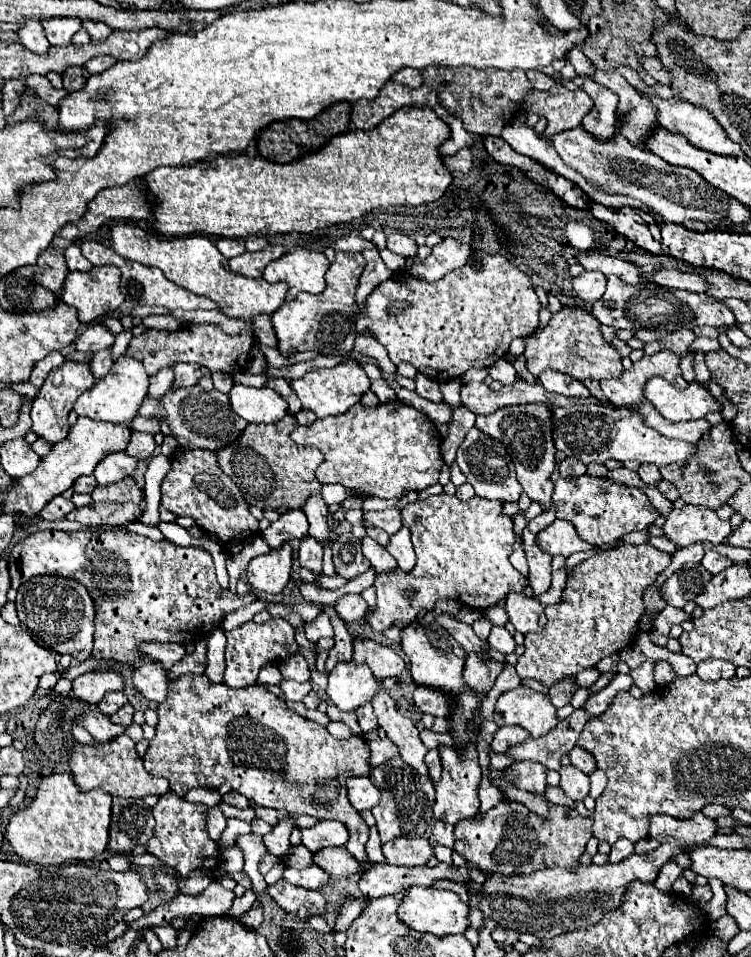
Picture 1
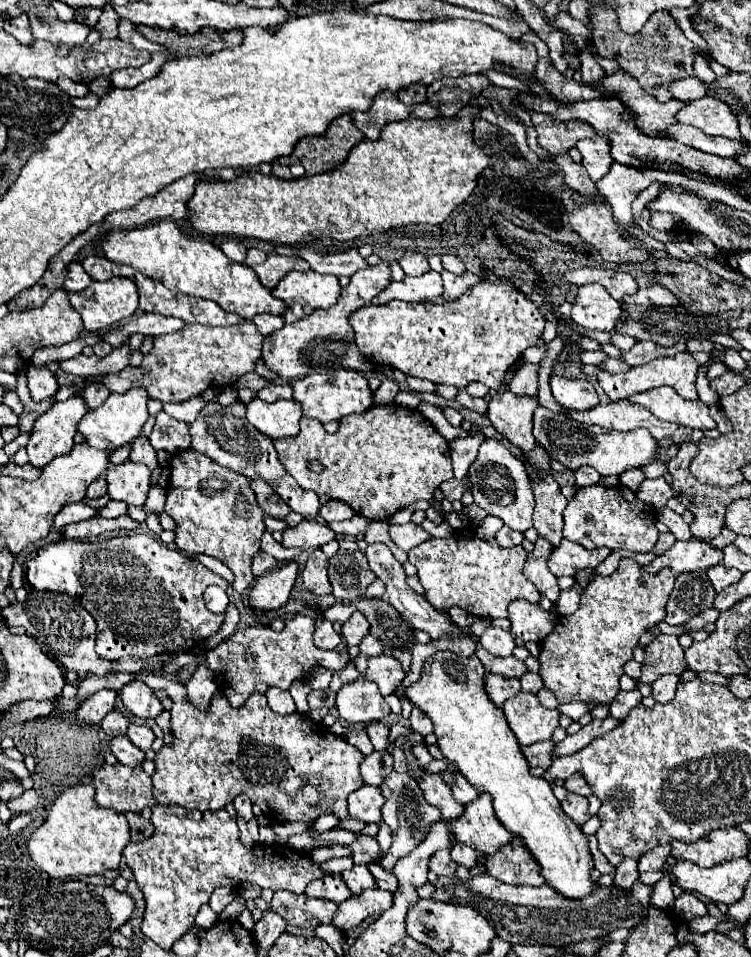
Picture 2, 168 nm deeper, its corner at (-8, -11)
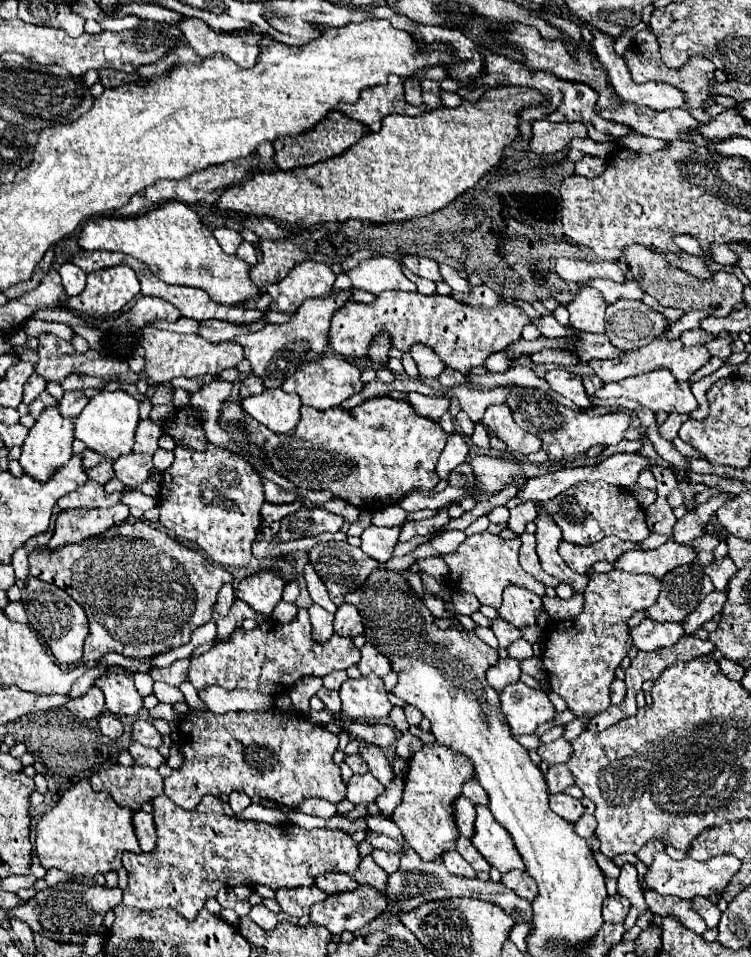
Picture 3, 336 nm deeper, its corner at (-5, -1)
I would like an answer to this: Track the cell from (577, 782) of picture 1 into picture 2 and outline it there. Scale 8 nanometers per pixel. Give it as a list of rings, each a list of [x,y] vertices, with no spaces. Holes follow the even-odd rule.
[[[569,794],[563,802],[561,802],[561,808],[563,812],[579,826],[583,826],[587,820],[589,820],[589,812],[587,812],[587,798],[583,796],[577,796],[577,794]]]

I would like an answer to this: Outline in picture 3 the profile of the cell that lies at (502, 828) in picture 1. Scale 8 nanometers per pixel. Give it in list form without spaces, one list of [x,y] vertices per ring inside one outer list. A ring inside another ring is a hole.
[[[512,870],[508,874],[502,874],[502,880],[508,888],[512,888],[518,896],[526,898],[526,900],[534,900],[536,898],[536,882],[532,882],[532,876],[528,874],[528,870],[520,872],[520,870]]]

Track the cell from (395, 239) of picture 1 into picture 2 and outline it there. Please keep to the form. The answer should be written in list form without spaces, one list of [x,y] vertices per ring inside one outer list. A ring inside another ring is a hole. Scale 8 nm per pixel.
[[[423,254],[403,256],[403,258],[399,260],[399,264],[401,264],[401,268],[403,268],[403,272],[405,272],[407,276],[421,276],[421,274],[425,274],[425,272],[431,270],[431,268],[429,268],[429,262],[427,262],[427,256],[423,256]]]

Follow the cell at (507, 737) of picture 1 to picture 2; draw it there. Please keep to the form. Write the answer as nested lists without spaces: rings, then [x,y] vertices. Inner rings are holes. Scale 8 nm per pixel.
[[[545,740],[545,742],[537,742],[533,746],[525,746],[523,754],[525,754],[529,766],[549,768],[551,762],[553,762],[553,750],[555,750],[555,742],[553,740]]]

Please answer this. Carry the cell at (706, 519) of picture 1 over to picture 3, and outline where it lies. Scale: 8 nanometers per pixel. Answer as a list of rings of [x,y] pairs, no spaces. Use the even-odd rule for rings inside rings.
[[[668,540],[656,550],[628,550],[616,562],[614,568],[632,574],[652,574],[662,578],[676,566],[690,564],[696,558],[696,548],[690,544],[678,544],[676,540]]]

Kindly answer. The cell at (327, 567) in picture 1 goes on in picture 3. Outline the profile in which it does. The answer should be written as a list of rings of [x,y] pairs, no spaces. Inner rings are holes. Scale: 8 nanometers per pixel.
[[[336,670],[336,672],[332,672],[332,674],[326,674],[322,680],[324,680],[324,686],[326,686],[326,688],[338,690],[340,684],[342,684],[346,678],[348,678],[346,670]]]

